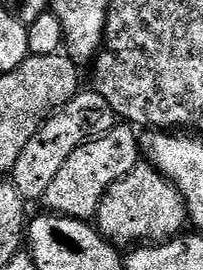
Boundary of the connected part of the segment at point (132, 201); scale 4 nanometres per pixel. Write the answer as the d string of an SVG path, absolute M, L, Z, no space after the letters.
M138 163L123 179L111 183L97 208L95 228L114 246L133 247L138 243L156 243L176 237L186 228L185 201L173 182L148 163Z

